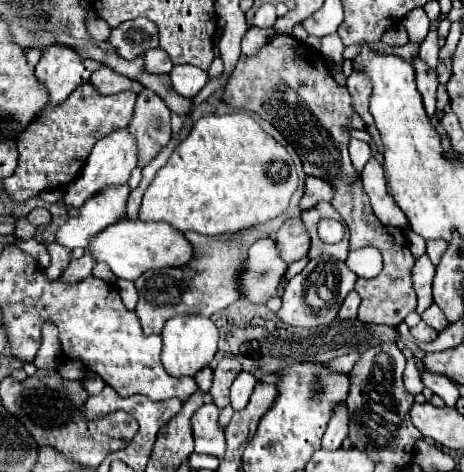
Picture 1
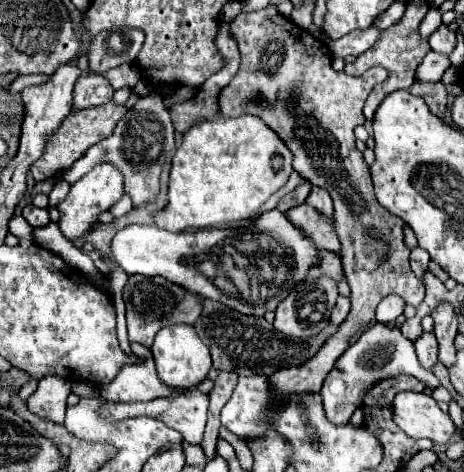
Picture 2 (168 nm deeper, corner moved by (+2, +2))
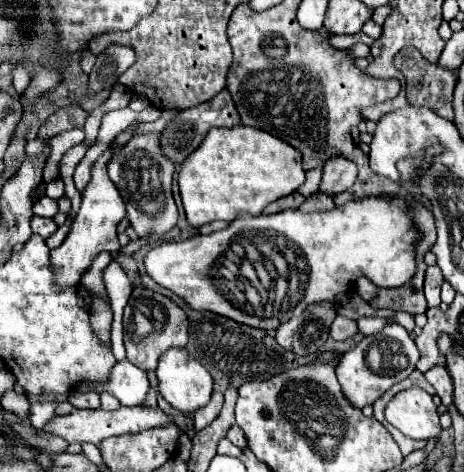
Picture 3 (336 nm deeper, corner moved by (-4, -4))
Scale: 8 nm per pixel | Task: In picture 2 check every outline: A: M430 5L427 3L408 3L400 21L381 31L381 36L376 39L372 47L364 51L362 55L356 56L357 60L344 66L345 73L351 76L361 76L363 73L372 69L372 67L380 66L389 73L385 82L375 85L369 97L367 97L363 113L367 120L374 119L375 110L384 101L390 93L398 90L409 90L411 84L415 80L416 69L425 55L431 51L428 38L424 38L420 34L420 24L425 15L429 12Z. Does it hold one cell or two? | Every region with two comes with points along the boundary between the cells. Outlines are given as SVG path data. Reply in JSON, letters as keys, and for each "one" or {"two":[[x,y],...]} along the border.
{"A":"one"}

